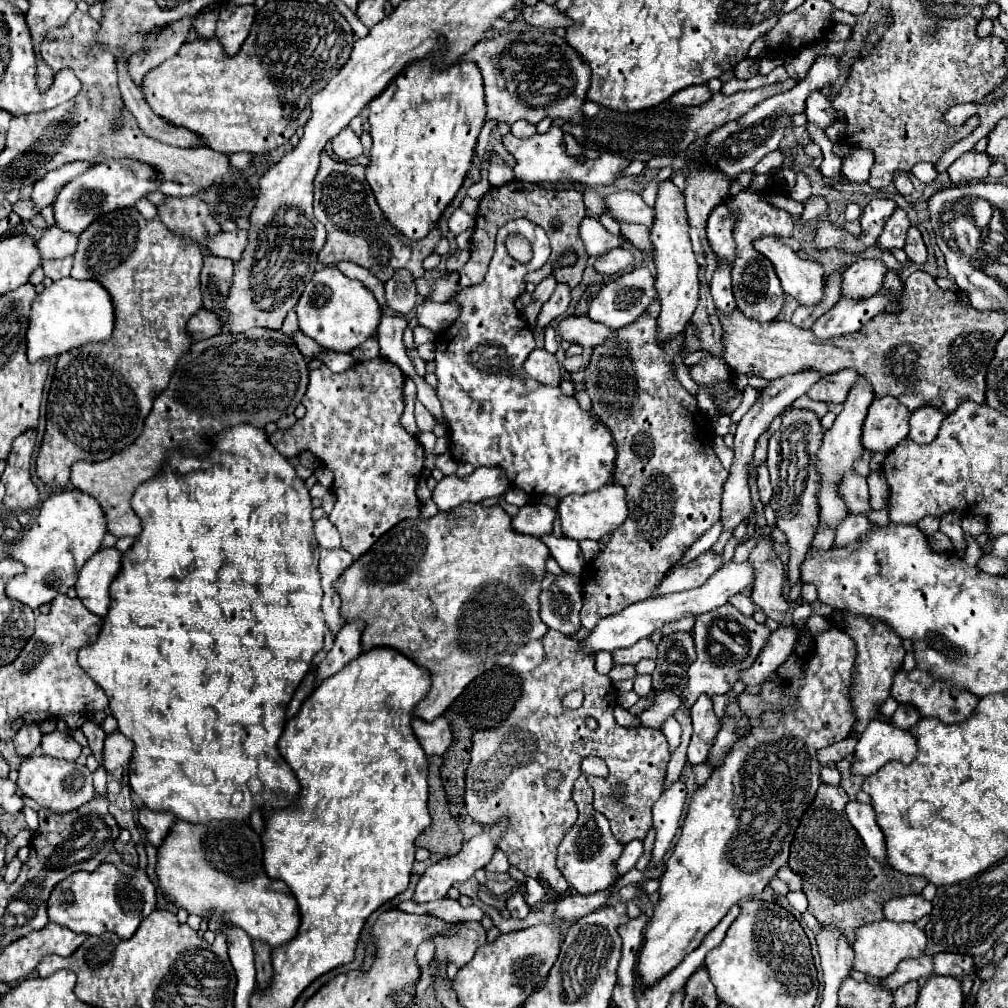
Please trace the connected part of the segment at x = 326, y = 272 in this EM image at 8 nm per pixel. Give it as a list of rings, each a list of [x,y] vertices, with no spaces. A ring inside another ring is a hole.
[[[335,265],[325,267],[313,275],[299,303],[295,305],[295,311],[303,333],[307,333],[319,345],[343,353],[349,353],[365,343],[375,333],[383,317],[381,305],[377,303],[371,289],[367,289],[361,281],[349,279]]]

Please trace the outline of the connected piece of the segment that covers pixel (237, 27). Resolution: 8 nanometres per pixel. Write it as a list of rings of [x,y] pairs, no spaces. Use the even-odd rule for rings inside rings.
[[[223,5],[217,21],[217,39],[225,47],[227,55],[235,55],[249,35],[257,7],[251,5]]]

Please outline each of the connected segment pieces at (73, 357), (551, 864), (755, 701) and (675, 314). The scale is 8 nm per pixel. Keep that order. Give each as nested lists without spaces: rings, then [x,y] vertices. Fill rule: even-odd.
[[[121,209],[103,215],[79,235],[71,277],[95,279],[113,295],[117,325],[109,341],[71,349],[57,359],[47,401],[47,431],[37,457],[37,475],[43,483],[53,489],[67,487],[73,463],[107,461],[113,453],[121,453],[143,433],[153,399],[167,389],[171,373],[177,369],[177,361],[185,357],[189,345],[193,345],[189,335],[185,335],[185,325],[193,313],[203,309],[199,283],[201,265],[203,249],[199,245],[173,235],[159,217],[153,221],[143,219],[137,209]]]
[[[549,629],[541,641],[545,645],[545,659],[535,671],[531,671],[523,679],[521,697],[517,699],[517,703],[511,709],[511,713],[507,715],[507,719],[501,721],[497,727],[481,729],[481,731],[475,731],[475,735],[473,735],[471,763],[469,763],[467,775],[465,775],[465,779],[467,779],[465,809],[483,827],[501,819],[503,815],[509,815],[511,827],[503,835],[503,839],[499,841],[497,847],[501,851],[505,851],[505,855],[513,867],[517,867],[519,871],[523,871],[535,879],[545,881],[555,893],[563,893],[569,889],[569,883],[565,881],[565,877],[561,877],[561,873],[557,869],[557,845],[565,837],[565,833],[569,833],[569,829],[575,825],[577,815],[579,815],[577,805],[571,797],[571,791],[573,791],[575,779],[581,773],[579,771],[581,759],[585,755],[597,755],[607,763],[607,767],[609,767],[607,777],[589,777],[587,779],[589,785],[593,787],[593,809],[601,811],[609,819],[613,835],[621,843],[629,843],[633,839],[643,839],[651,827],[651,809],[661,795],[663,779],[665,779],[665,771],[667,771],[667,763],[669,763],[671,753],[667,749],[667,739],[661,731],[647,729],[641,725],[639,727],[622,727],[615,723],[613,703],[617,703],[617,691],[615,691],[609,675],[601,675],[595,669],[595,657],[585,657],[585,653],[581,653],[579,639],[567,637],[567,635],[561,635],[553,629]],[[569,691],[583,691],[585,693],[585,701],[583,701],[581,709],[565,709],[563,697]],[[585,717],[595,717],[599,727],[595,731],[589,731],[585,727]],[[549,769],[557,769],[565,775],[563,785],[555,793],[547,791],[547,787],[541,781]],[[615,783],[627,785],[627,795],[623,799],[615,799],[609,795],[609,789]]]
[[[833,627],[817,637],[813,655],[815,657],[803,665],[805,675],[791,681],[787,689],[787,697],[791,701],[783,703],[785,719],[777,727],[767,729],[759,725],[759,715],[767,709],[767,705],[757,695],[739,697],[741,711],[749,713],[751,717],[751,731],[749,735],[741,737],[741,741],[737,741],[725,763],[691,797],[681,837],[661,877],[661,903],[655,907],[655,915],[645,929],[645,943],[639,951],[637,973],[643,985],[653,985],[665,973],[669,973],[679,961],[683,961],[687,953],[701,945],[705,935],[717,927],[717,923],[729,913],[733,905],[737,905],[743,897],[761,893],[769,885],[771,877],[783,865],[787,865],[789,847],[799,819],[803,817],[805,809],[817,793],[817,787],[821,785],[821,765],[815,753],[821,747],[847,739],[853,727],[853,715],[847,699],[847,687],[851,683],[853,663],[857,655],[853,639],[843,629]]]
[[[665,179],[657,187],[657,203],[655,203],[655,219],[651,227],[651,243],[653,243],[653,261],[657,267],[655,289],[661,299],[661,313],[657,317],[659,337],[665,341],[675,333],[681,333],[697,309],[699,303],[699,265],[695,253],[691,249],[689,239],[689,217],[685,209],[685,193],[677,189],[671,179]]]

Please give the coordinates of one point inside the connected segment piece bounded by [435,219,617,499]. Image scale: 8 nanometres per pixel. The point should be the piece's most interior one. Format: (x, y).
(548, 445)

